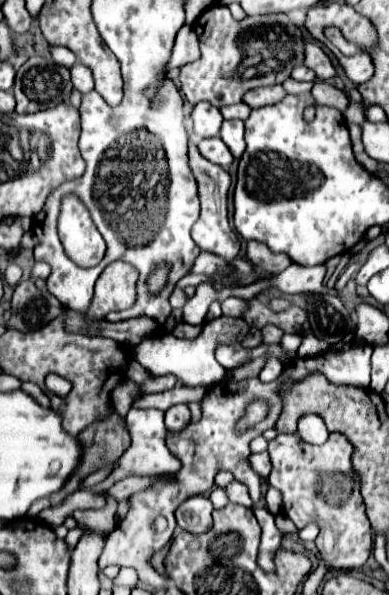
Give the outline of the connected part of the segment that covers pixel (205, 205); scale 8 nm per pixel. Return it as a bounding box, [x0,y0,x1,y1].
[189,141,241,261]

